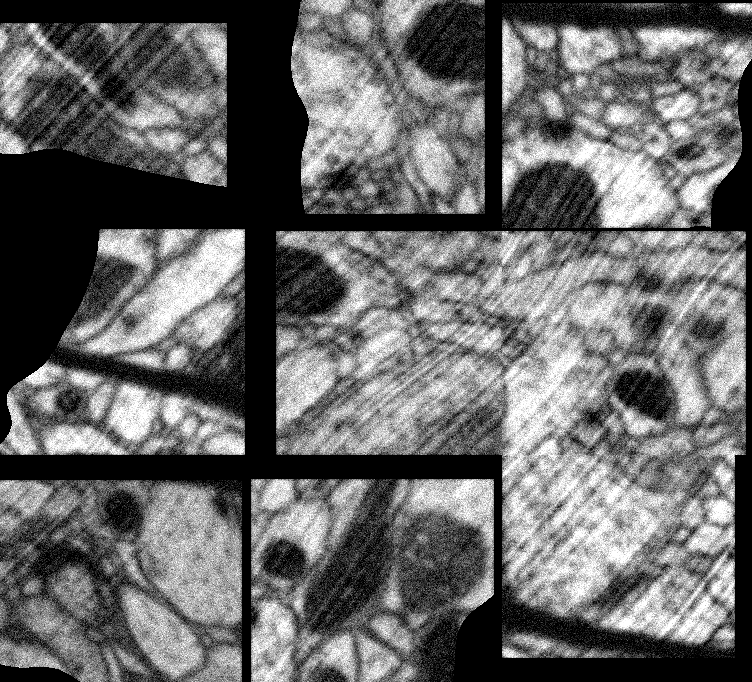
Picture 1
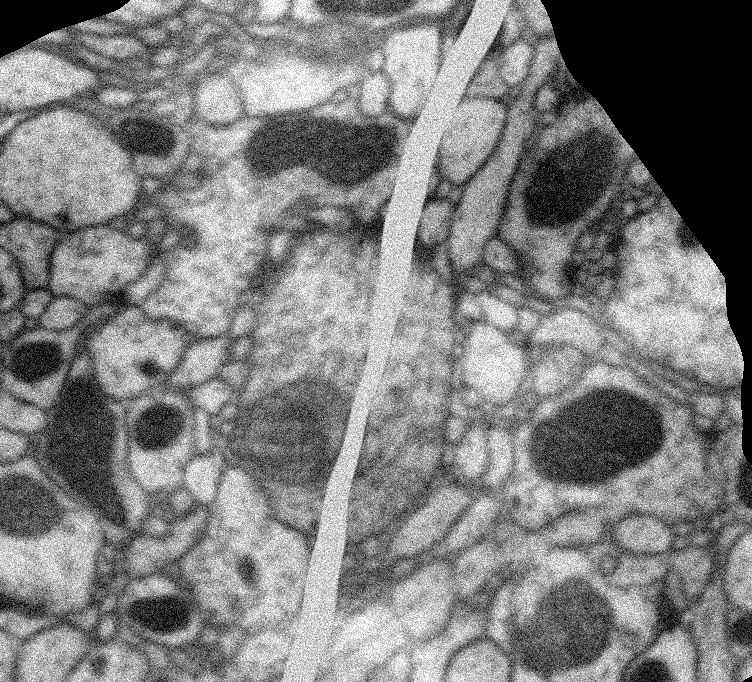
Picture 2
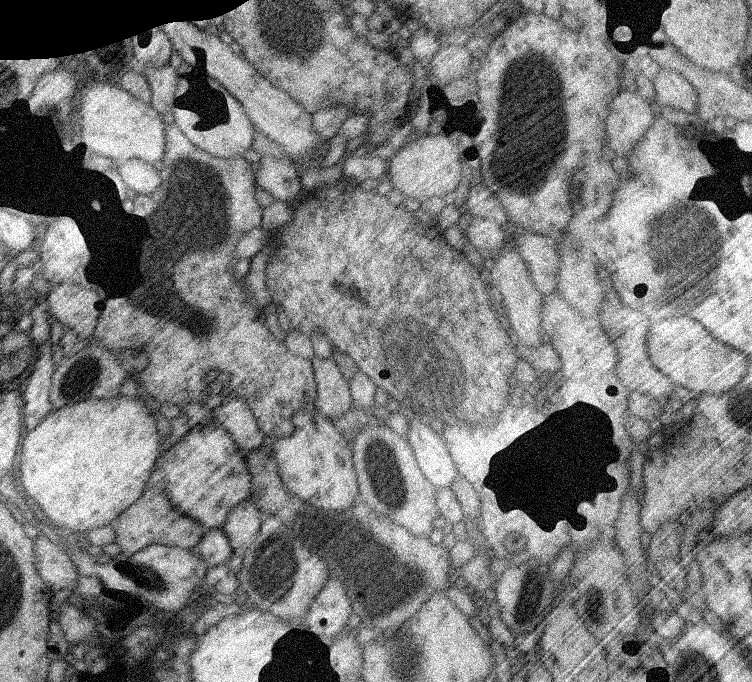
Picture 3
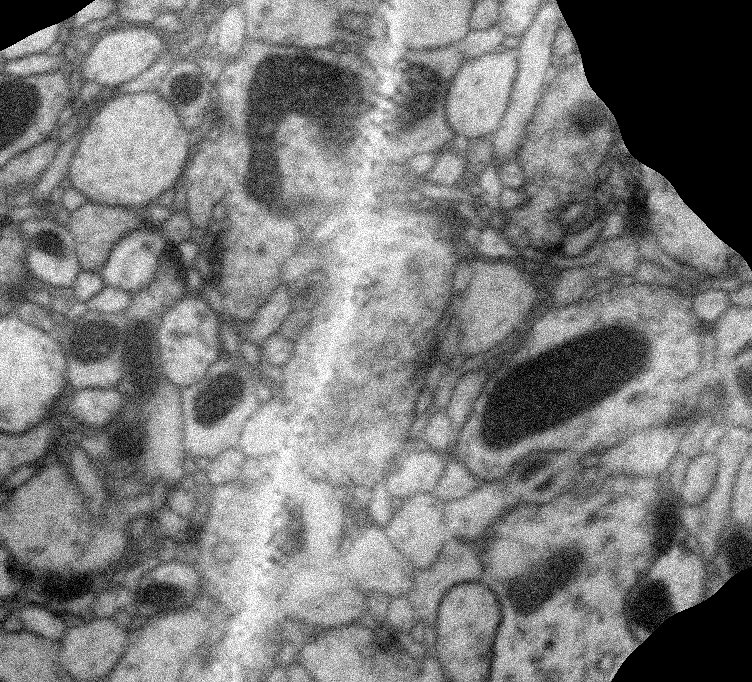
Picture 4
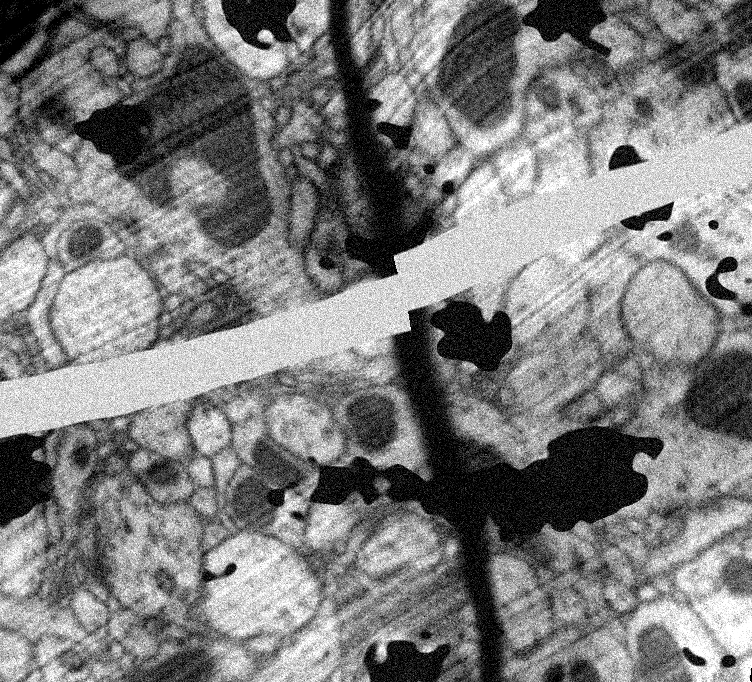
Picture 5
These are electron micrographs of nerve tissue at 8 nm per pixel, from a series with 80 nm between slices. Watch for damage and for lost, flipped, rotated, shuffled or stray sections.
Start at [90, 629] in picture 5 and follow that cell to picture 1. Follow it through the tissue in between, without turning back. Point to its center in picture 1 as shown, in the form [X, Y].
[684, 106]

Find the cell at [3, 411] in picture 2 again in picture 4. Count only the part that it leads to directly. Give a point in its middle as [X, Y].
[95, 407]

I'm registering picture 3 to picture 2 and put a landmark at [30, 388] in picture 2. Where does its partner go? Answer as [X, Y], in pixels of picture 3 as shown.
[302, 591]

